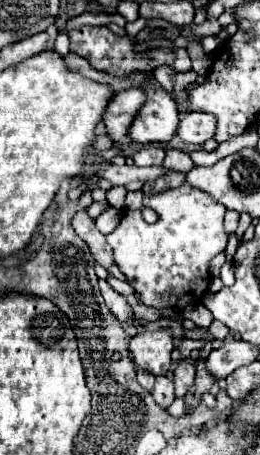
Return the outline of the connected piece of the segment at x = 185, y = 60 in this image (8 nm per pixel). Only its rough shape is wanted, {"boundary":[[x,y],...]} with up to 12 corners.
{"boundary":[[184,48],[176,50],[172,68],[176,72],[190,70],[190,58]]}

